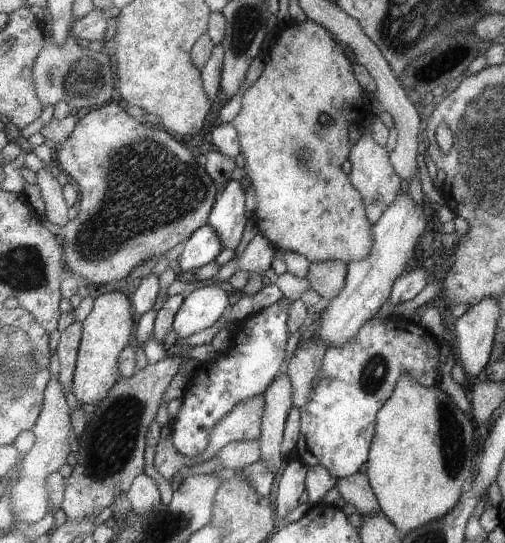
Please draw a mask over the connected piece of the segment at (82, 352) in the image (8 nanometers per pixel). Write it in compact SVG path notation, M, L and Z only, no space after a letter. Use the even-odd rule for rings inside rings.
M122 287L105 292L94 298L92 309L82 320L80 341L76 352L76 363L70 389L77 402L94 405L121 378L118 371L118 354L127 346L133 320L132 306L125 297Z

